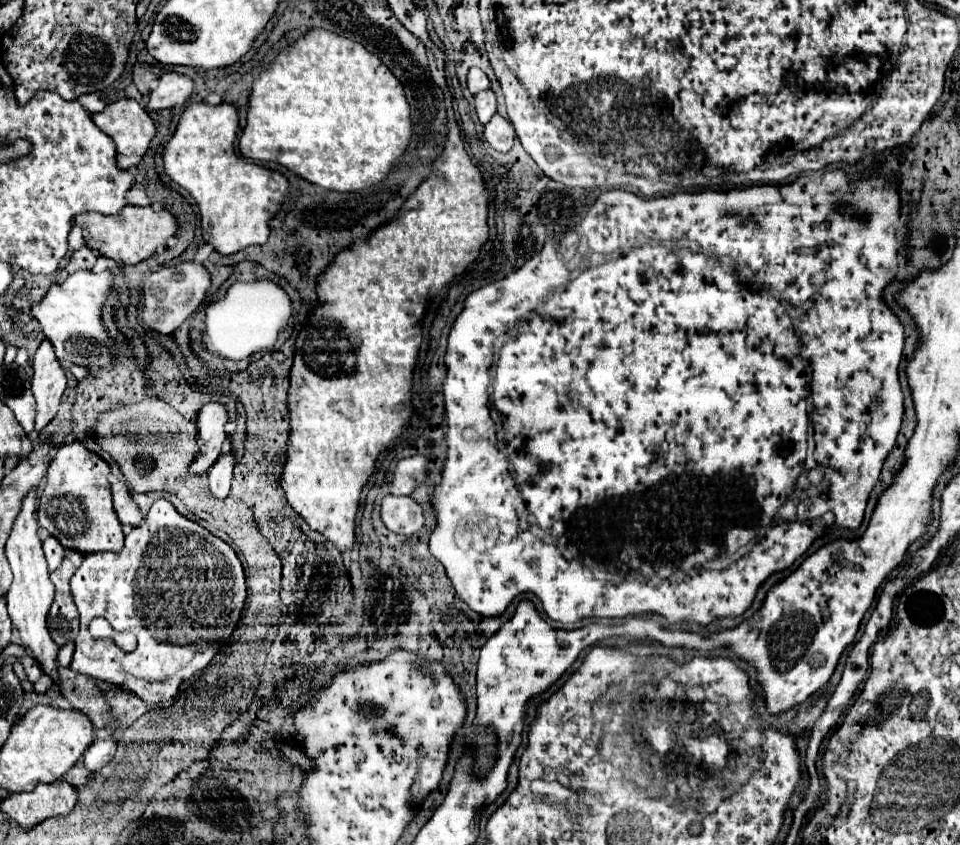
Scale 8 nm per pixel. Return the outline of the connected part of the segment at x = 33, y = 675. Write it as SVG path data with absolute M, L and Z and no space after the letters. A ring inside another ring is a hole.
M23 657L21 663L30 682L35 683L43 675L40 664L33 657Z

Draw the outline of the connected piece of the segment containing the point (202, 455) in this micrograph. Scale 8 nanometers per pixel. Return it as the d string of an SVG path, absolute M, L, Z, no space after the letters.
M209 401L199 411L199 417L197 417L199 453L197 453L195 463L191 465L193 473L207 471L217 461L217 457L221 455L221 445L227 437L227 433L225 433L227 421L229 421L227 407L219 401Z

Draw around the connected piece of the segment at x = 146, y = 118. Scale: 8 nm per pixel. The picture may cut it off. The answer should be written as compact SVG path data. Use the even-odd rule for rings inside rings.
M119 99L119 101L107 105L105 111L93 115L93 121L101 131L105 131L115 141L115 145L117 145L117 165L121 169L137 167L141 163L143 155L147 153L151 139L155 137L155 121L147 113L147 109L135 99Z

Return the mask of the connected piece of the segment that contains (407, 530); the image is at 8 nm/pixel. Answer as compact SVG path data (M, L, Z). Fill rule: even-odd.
M395 495L383 497L381 519L387 529L391 529L393 533L407 535L407 537L417 533L425 523L423 507L415 499L395 497Z

